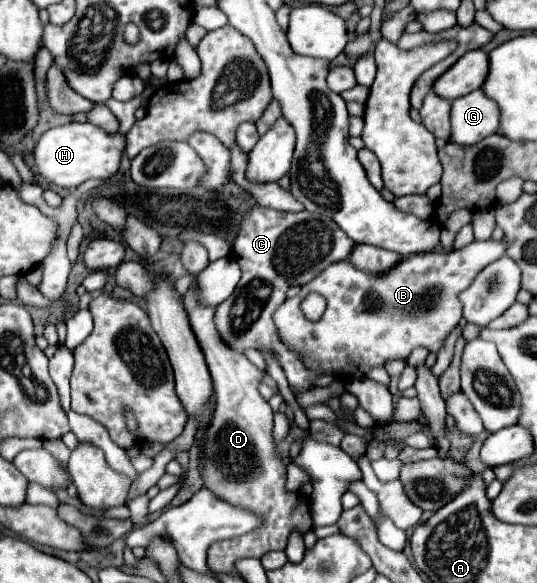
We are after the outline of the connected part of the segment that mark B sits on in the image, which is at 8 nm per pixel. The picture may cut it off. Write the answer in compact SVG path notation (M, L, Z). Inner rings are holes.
M474 240L448 254L426 252L424 256L404 256L390 272L378 276L352 266L348 260L340 260L306 282L294 298L286 298L274 312L278 336L300 356L308 370L334 376L340 382L364 378L372 368L384 366L388 360L406 360L418 346L438 352L446 336L462 320L458 294L472 284L482 268L502 258L504 248L504 242ZM310 292L322 294L328 302L326 312L316 322L306 320L300 310L300 302Z

